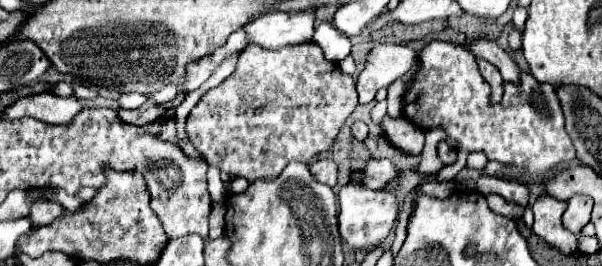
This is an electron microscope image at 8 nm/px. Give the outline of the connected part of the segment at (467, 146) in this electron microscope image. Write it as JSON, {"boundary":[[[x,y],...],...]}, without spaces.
{"boundary":[[[432,40],[420,50],[418,70],[406,88],[402,112],[424,132],[442,128],[446,140],[456,144],[458,159],[441,169],[438,181],[453,181],[472,152],[484,152],[488,160],[510,164],[530,174],[544,174],[576,158],[552,84],[534,80],[530,72],[520,72],[520,82],[504,82],[502,102],[492,104],[490,84],[482,78],[474,54],[444,40]]]}

